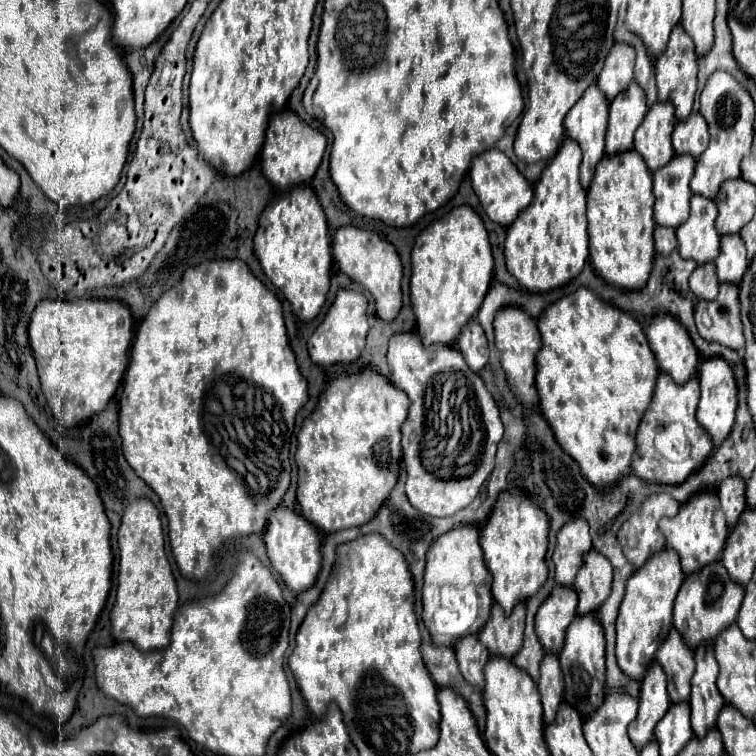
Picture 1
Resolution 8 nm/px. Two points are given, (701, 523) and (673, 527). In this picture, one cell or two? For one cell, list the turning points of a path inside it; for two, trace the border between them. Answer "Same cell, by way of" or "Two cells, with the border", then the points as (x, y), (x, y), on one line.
Same cell, by way of (687, 528)

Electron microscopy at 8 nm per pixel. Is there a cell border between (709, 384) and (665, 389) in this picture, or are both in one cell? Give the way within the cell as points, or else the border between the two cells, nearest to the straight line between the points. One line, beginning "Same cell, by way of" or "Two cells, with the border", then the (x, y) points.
Two cells, with the border (696, 376), (697, 381), (699, 381), (699, 404), (696, 420), (710, 435), (714, 450)

